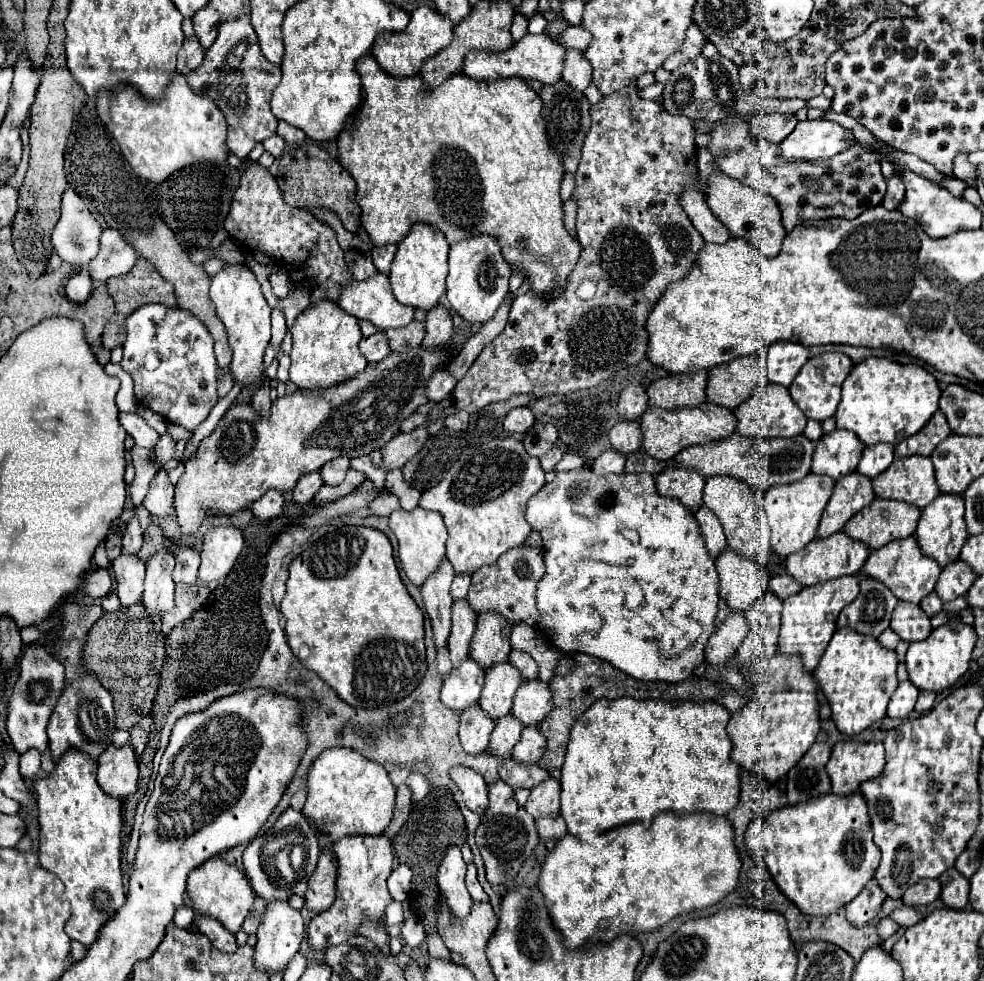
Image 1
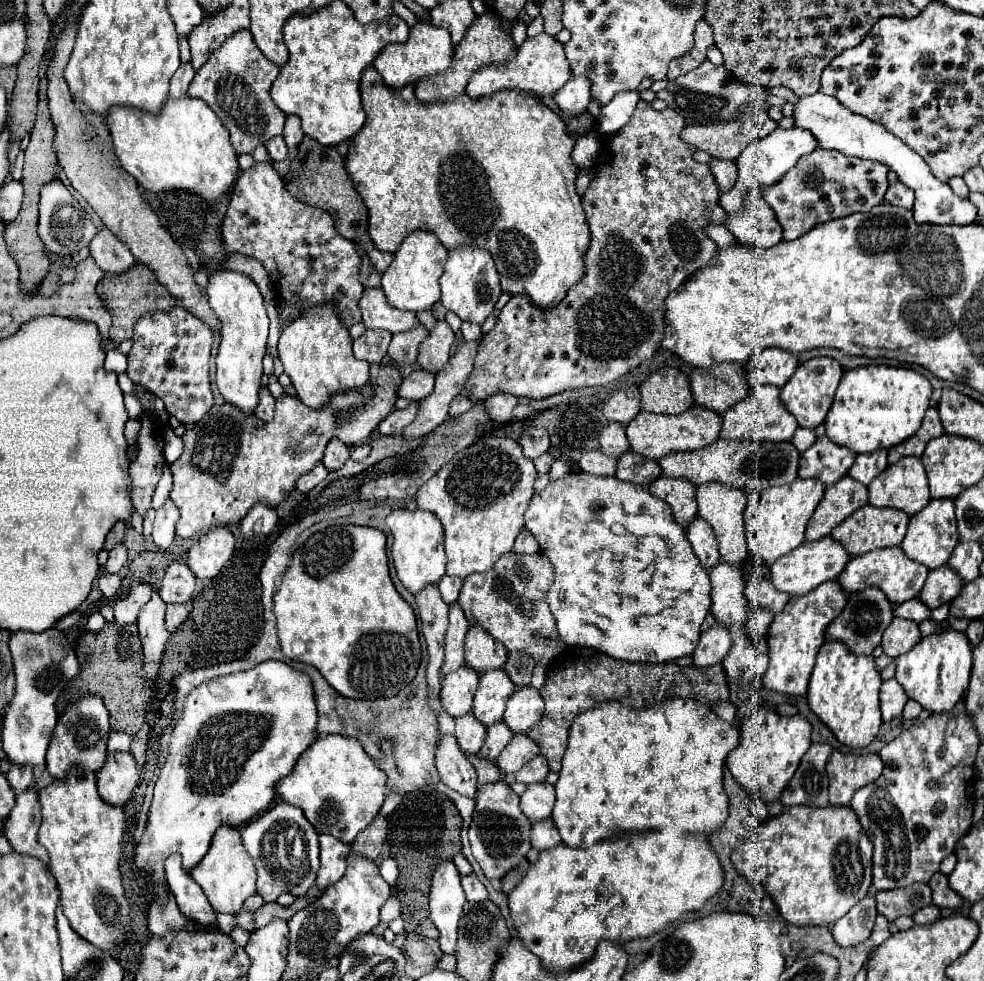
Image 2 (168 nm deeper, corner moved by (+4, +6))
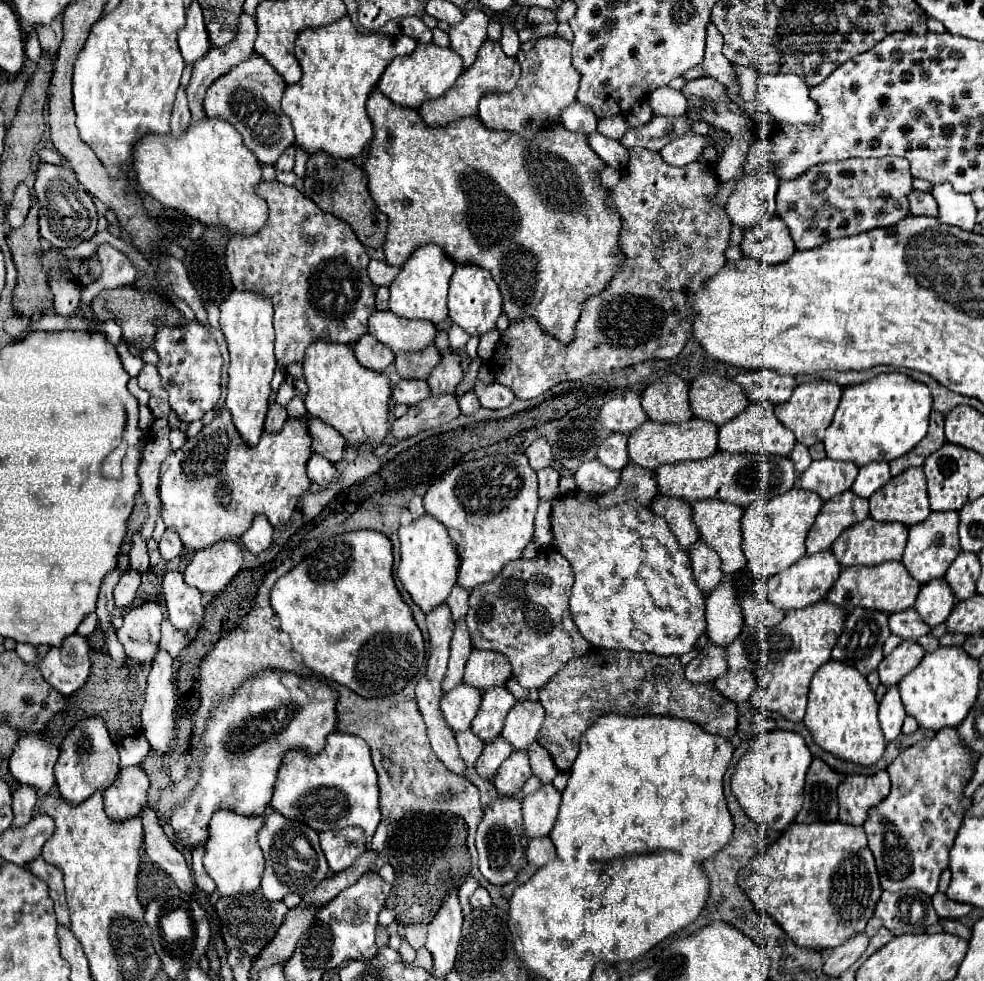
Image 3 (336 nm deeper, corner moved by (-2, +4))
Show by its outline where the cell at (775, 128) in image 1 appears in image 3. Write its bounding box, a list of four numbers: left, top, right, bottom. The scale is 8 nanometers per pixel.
[660,132,708,166]

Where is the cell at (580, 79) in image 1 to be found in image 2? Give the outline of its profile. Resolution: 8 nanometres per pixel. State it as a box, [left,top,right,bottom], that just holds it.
[554,74,590,114]

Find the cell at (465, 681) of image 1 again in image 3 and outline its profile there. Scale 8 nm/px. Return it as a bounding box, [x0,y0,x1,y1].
[442,684,480,732]

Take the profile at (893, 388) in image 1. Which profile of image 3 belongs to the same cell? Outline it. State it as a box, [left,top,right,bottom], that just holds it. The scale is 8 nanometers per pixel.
[826,372,932,466]

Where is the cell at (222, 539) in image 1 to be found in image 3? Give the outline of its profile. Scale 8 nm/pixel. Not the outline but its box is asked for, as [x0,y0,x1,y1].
[182,540,242,594]

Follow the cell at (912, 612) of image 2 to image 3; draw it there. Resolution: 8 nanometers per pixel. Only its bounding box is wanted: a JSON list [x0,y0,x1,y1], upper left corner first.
[888,608,928,640]

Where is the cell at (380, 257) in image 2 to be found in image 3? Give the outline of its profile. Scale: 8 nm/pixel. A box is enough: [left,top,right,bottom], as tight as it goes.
[368,260,400,286]

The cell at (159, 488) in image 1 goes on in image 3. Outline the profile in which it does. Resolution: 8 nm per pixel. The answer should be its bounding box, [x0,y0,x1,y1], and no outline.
[160,530,184,562]

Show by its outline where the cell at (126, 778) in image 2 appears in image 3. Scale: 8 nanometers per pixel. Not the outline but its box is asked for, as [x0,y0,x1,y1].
[104,766,150,822]

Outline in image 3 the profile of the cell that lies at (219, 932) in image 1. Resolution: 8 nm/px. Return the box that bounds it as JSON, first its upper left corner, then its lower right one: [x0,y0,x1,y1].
[140,808,194,892]

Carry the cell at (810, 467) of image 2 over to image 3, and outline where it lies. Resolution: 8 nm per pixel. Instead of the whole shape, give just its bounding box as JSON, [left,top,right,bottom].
[800,458,856,502]

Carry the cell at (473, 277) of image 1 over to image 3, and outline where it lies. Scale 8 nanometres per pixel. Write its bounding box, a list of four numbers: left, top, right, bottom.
[448,264,502,336]

